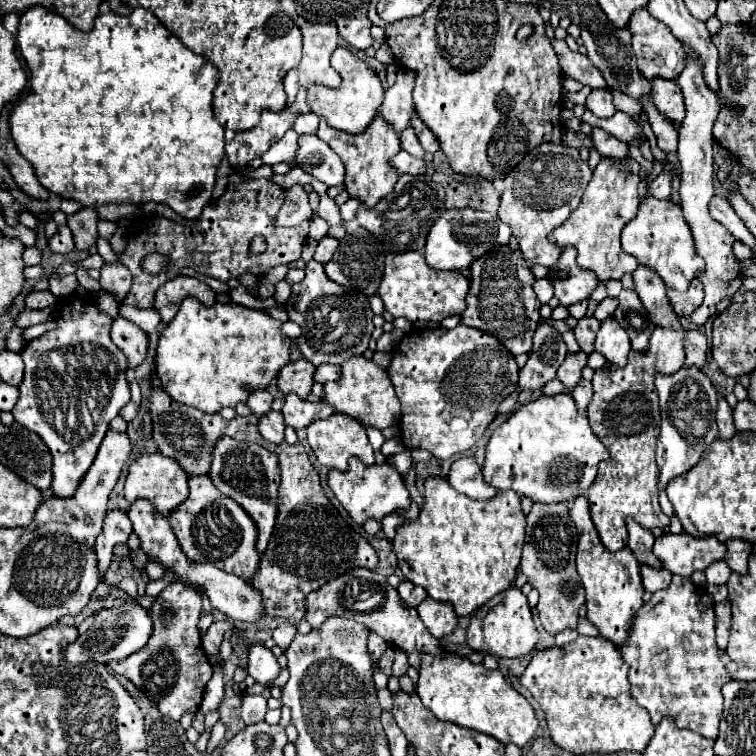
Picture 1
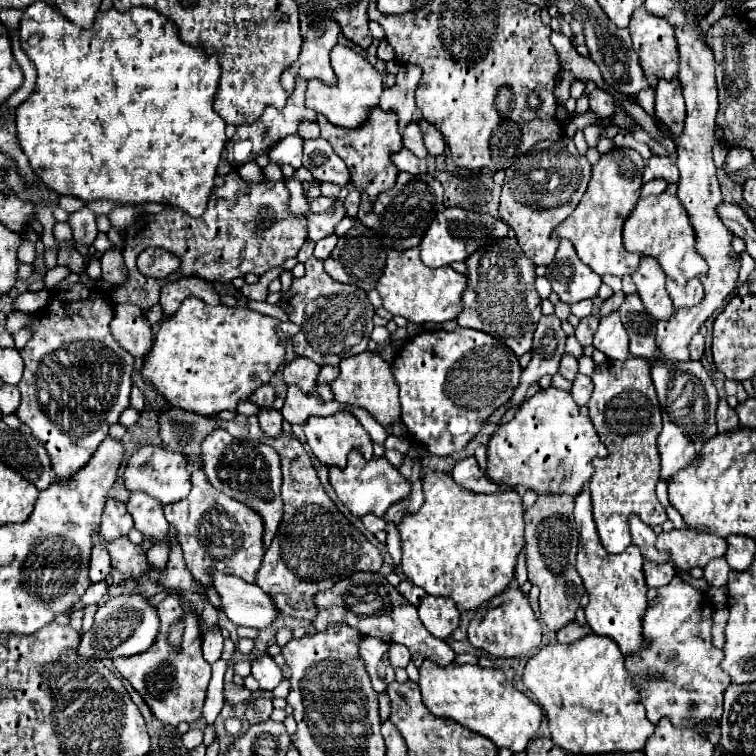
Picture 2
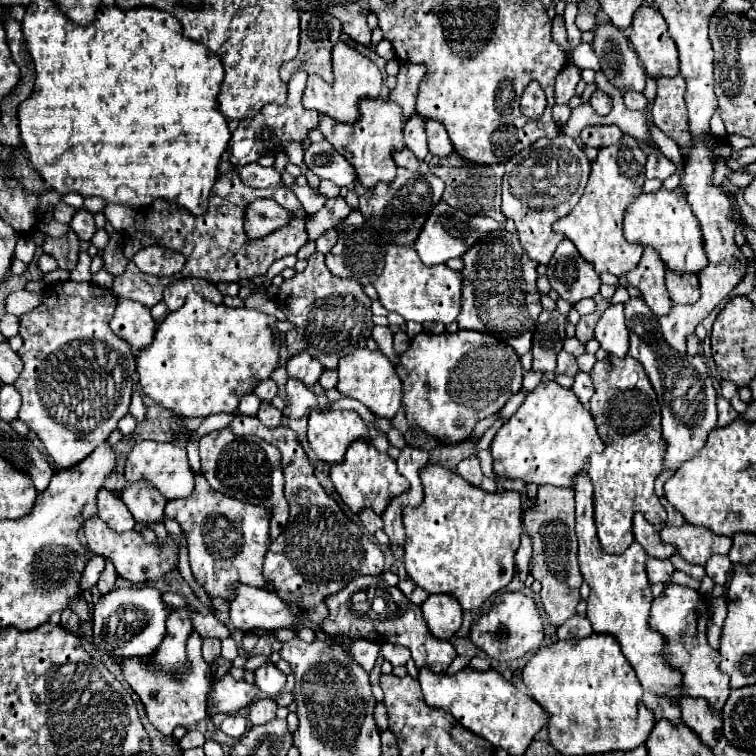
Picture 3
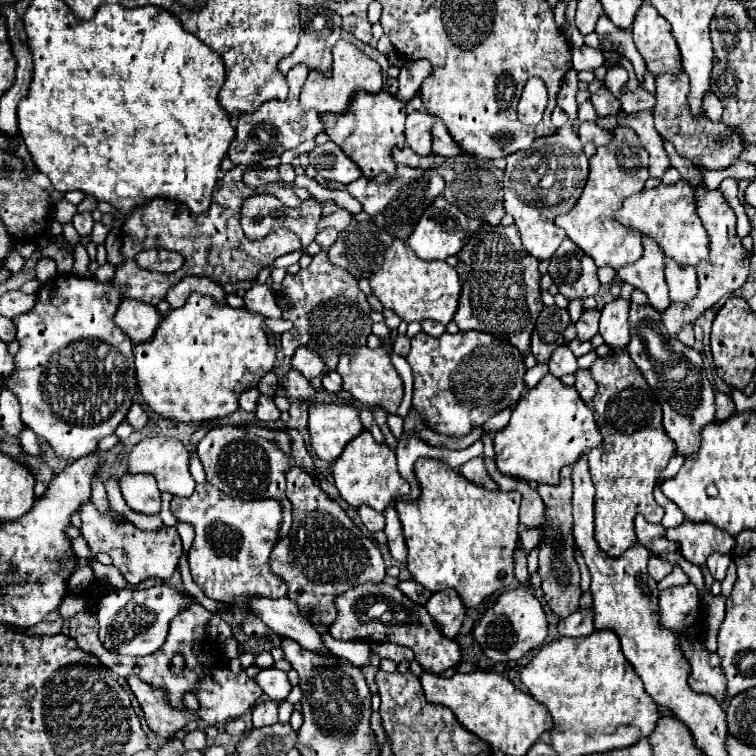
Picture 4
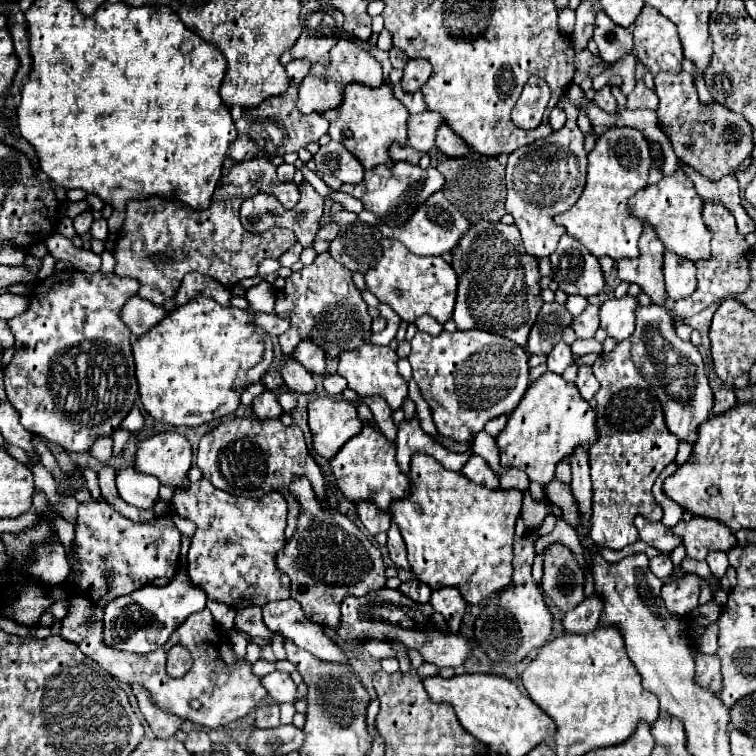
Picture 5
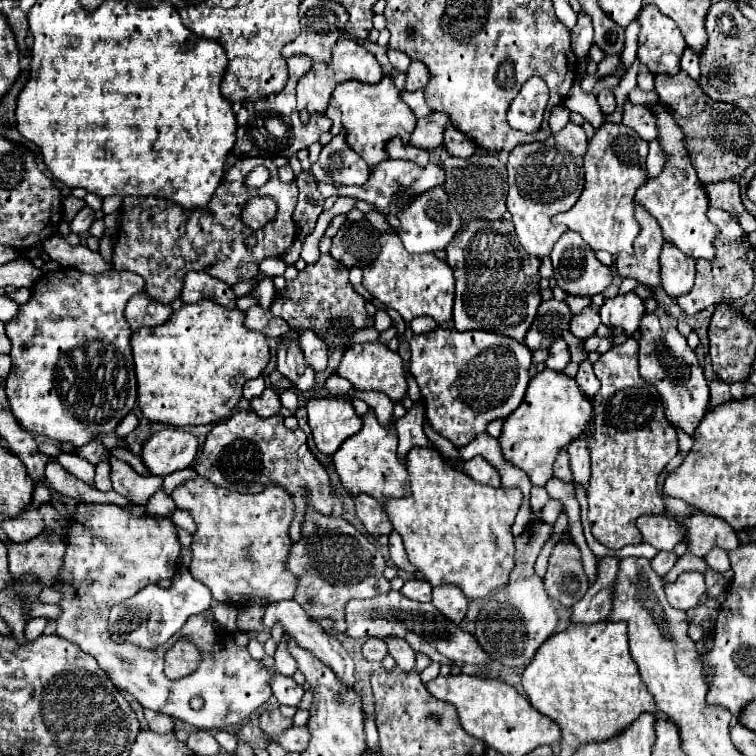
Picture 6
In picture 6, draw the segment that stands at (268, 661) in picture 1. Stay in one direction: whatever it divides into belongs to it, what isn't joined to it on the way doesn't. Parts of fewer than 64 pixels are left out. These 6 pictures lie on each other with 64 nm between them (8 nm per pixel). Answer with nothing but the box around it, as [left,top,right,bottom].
[272,674,304,708]

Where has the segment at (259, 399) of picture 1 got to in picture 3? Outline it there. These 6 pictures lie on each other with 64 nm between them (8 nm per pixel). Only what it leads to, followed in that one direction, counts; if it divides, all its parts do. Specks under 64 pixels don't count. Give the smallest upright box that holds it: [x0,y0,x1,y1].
[254,378,276,402]

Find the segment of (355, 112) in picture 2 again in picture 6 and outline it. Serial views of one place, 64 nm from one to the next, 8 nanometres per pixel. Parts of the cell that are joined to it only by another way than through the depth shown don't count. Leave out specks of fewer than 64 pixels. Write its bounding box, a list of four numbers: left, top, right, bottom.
[296,38,382,114]

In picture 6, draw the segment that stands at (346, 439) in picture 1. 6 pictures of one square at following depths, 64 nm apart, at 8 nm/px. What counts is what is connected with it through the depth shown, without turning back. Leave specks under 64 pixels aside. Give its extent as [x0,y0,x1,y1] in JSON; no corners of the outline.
[306,396,362,456]

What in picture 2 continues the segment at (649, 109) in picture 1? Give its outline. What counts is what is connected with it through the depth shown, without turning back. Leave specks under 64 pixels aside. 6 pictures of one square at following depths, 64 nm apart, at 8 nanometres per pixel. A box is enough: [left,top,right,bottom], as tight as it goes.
[638,86,656,120]

